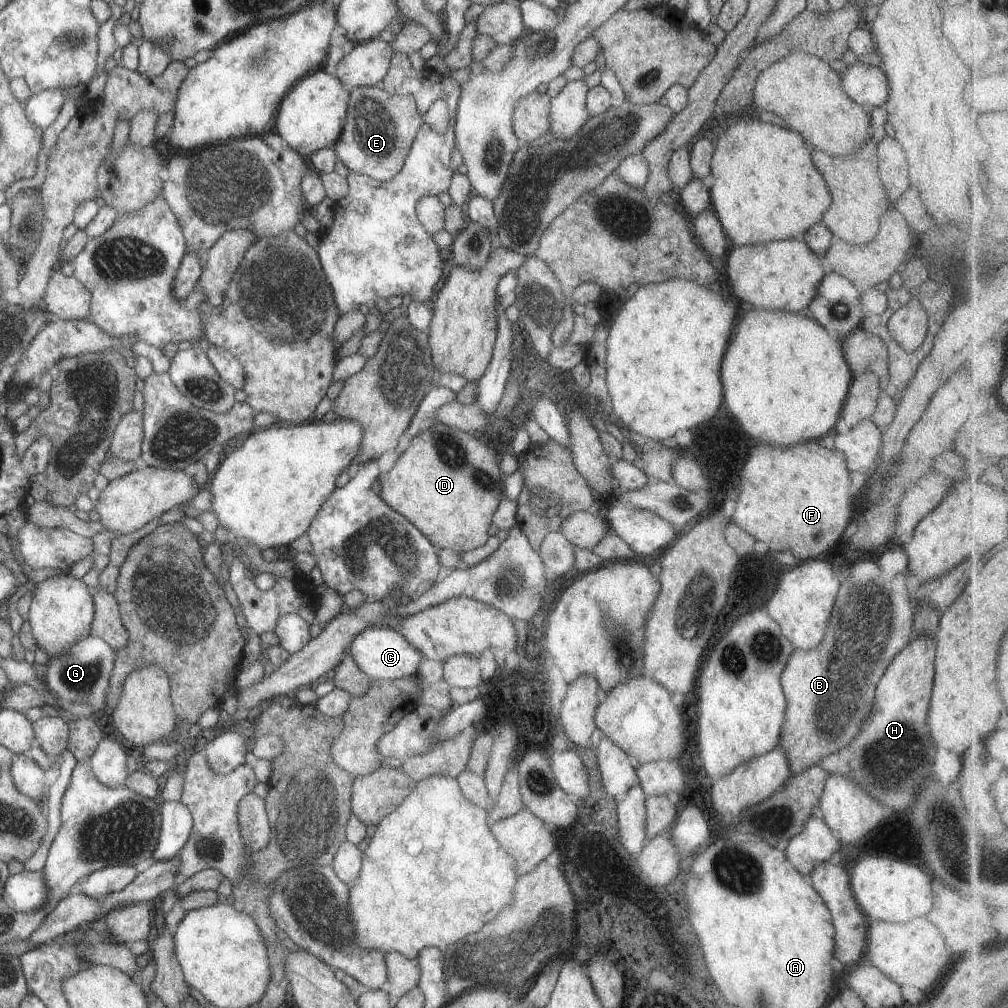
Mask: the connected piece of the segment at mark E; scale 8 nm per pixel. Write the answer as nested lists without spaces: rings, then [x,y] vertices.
[[[380,86],[358,87],[350,90],[348,114],[333,150],[350,172],[386,182],[402,170],[422,123],[422,113],[411,95],[396,95]]]

